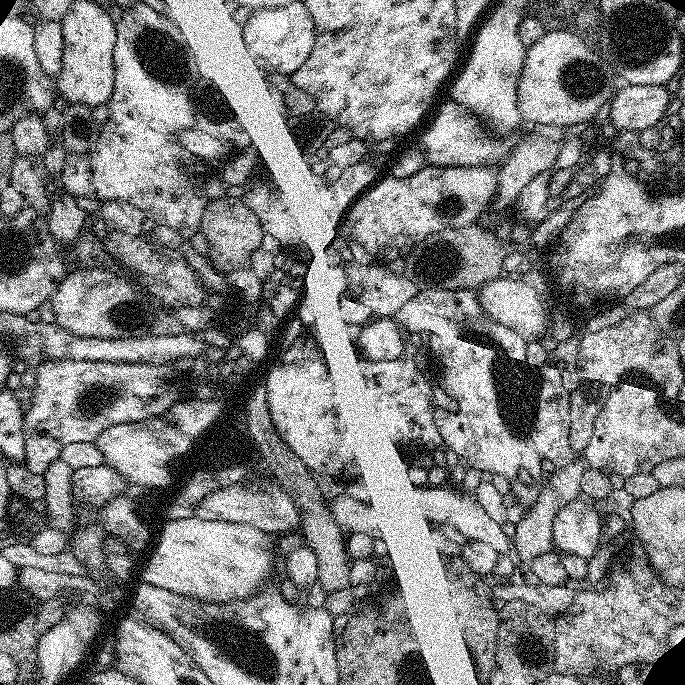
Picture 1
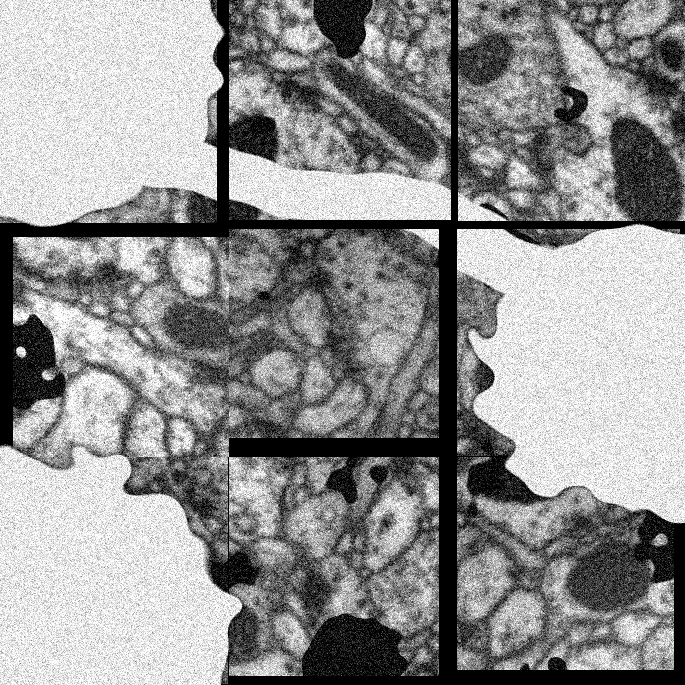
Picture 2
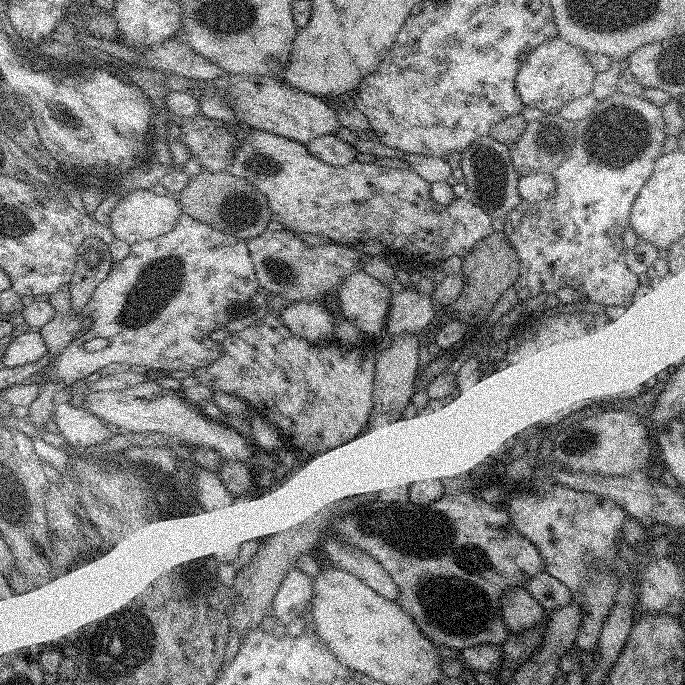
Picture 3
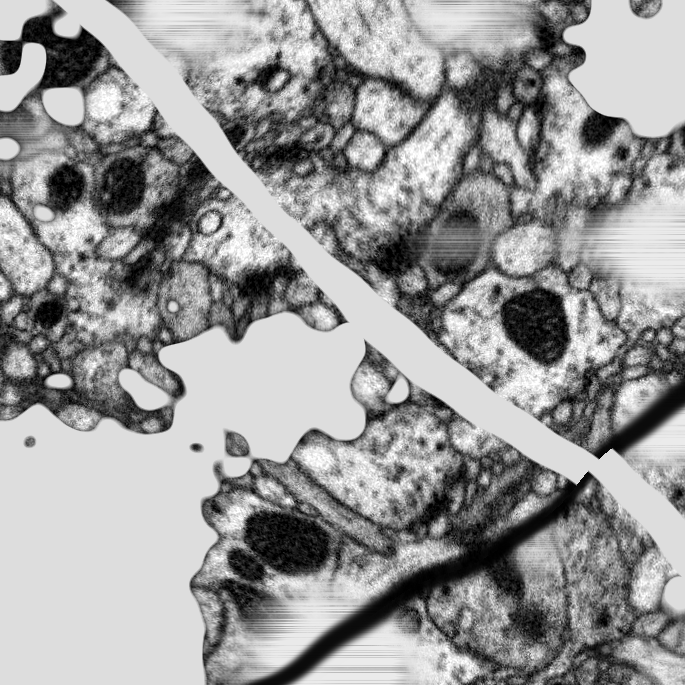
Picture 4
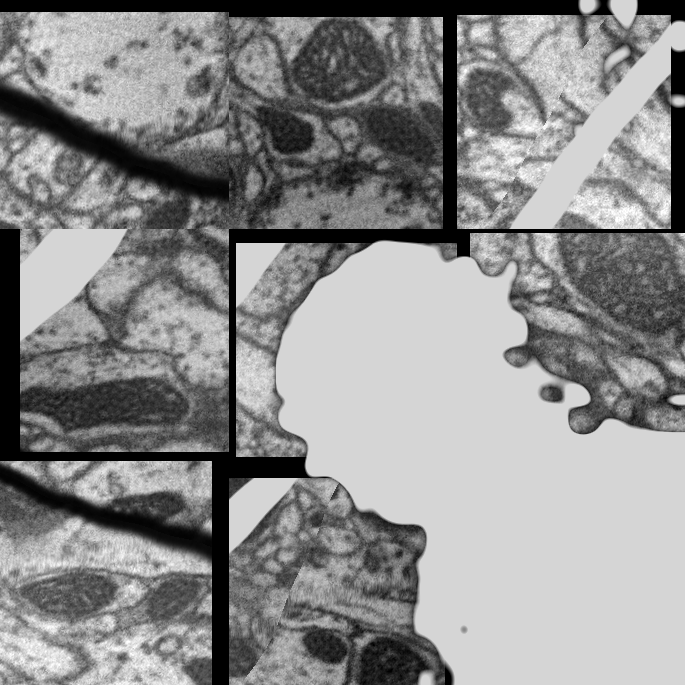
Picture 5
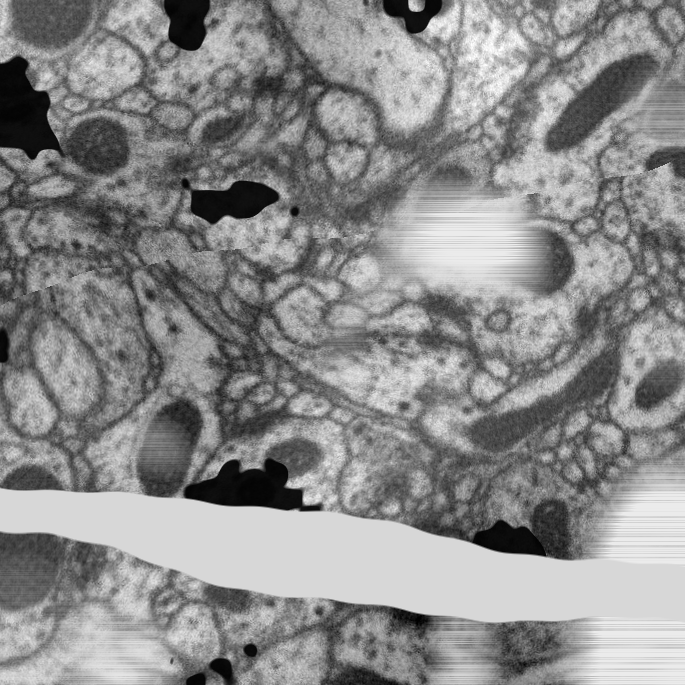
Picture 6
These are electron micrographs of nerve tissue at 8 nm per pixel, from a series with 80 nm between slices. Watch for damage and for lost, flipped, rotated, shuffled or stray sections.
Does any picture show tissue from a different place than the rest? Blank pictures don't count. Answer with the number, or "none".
5

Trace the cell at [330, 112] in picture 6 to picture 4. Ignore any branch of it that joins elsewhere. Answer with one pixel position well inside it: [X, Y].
[378, 107]

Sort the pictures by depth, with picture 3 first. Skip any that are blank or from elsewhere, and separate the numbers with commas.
3, 1, 4, 2, 6

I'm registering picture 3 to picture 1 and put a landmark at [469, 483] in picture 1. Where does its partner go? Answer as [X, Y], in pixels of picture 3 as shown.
[153, 384]

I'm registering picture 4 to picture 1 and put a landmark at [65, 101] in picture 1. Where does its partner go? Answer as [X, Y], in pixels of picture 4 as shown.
[25, 306]

